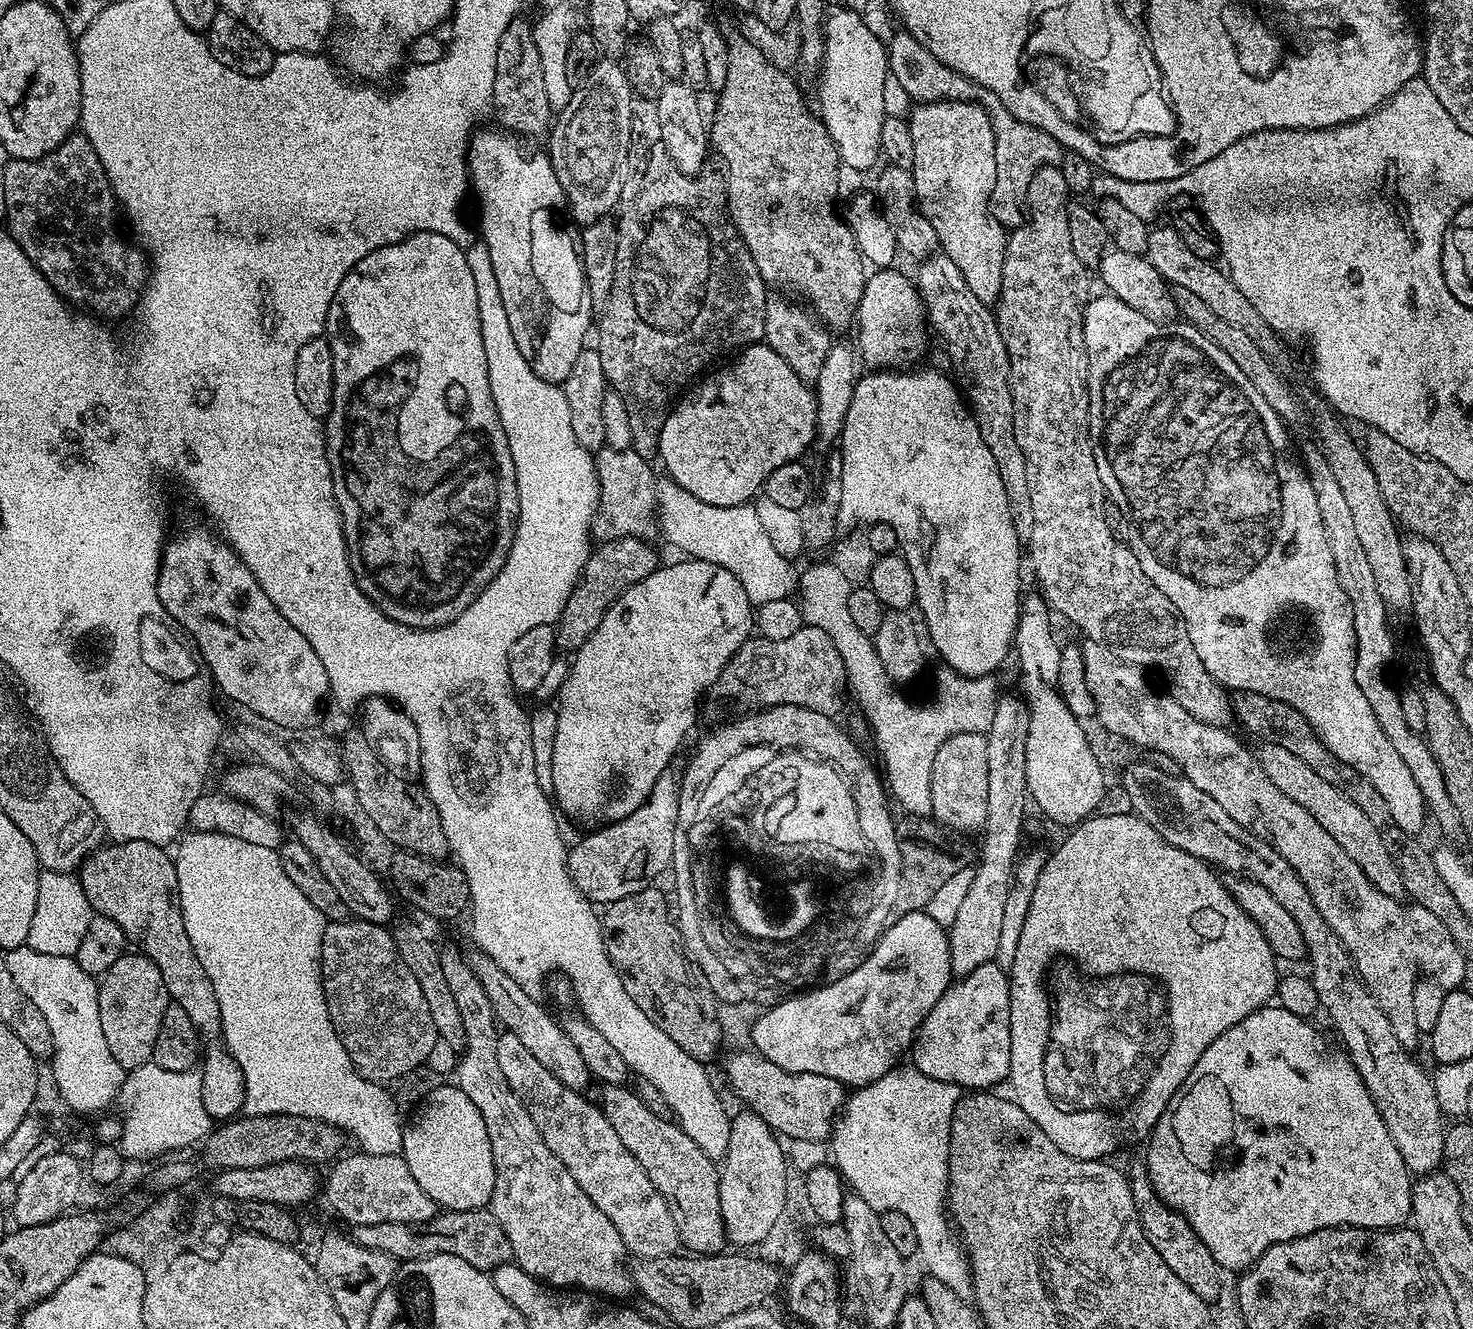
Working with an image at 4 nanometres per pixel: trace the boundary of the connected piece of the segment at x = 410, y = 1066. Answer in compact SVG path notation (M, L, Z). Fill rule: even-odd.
M359 918L334 920L325 923L324 933L322 934L322 954L320 955L320 977L326 994L326 1006L330 1014L330 1022L336 1031L336 1037L342 1042L342 1046L346 1046L346 1054L350 1054L350 1062L356 1067L356 1073L359 1076L364 1076L367 1080L373 1082L389 1082L388 1080L396 1080L399 1076L410 1075L419 1064L427 1062L428 1055L435 1050L436 1044L438 1045L436 1027L430 1018L430 1008L426 1006L426 996L422 994L421 988L418 987L418 978L414 978L414 974L410 974L406 962L402 962L402 958L398 954L398 946L394 942L391 931L385 925Z

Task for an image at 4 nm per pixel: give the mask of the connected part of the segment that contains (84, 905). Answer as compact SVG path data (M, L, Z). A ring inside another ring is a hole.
M41 871L38 878L38 906L30 921L27 947L38 950L38 954L75 957L93 915L86 890L82 890L79 879L73 873Z

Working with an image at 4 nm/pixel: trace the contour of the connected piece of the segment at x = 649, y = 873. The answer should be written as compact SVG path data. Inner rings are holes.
M669 770L662 773L658 782L654 782L654 790L650 790L646 802L642 802L642 806L638 806L634 814L589 831L592 832L589 836L582 837L576 845L568 848L570 878L574 886L586 899L592 901L593 905L607 906L622 898L630 898L630 894L638 894L638 890L655 885L656 879L663 872L665 875L669 871L672 862L671 854L674 849L674 830L678 826L678 806L676 805L678 776L674 772Z

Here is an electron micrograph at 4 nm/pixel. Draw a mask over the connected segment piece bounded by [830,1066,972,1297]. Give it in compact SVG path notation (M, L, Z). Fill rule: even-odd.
M897 1066L847 1097L830 1145L843 1183L875 1212L906 1214L918 1234L916 1251L918 1260L928 1267L927 1275L967 1297L972 1271L946 1211L952 1115L961 1099L962 1090L956 1084L926 1078L911 1066Z

